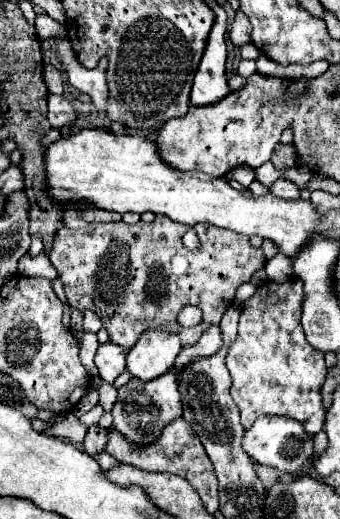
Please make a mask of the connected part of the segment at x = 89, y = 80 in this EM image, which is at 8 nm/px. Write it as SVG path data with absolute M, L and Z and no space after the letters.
M67 38L59 40L57 50L59 50L61 62L63 62L63 70L69 74L71 86L75 86L83 94L87 94L91 98L91 102L95 104L97 112L105 114L107 104L109 104L109 88L107 88L107 78L105 78L105 64L99 64L95 70L83 68L77 62L75 52L71 50L71 44L69 44Z

